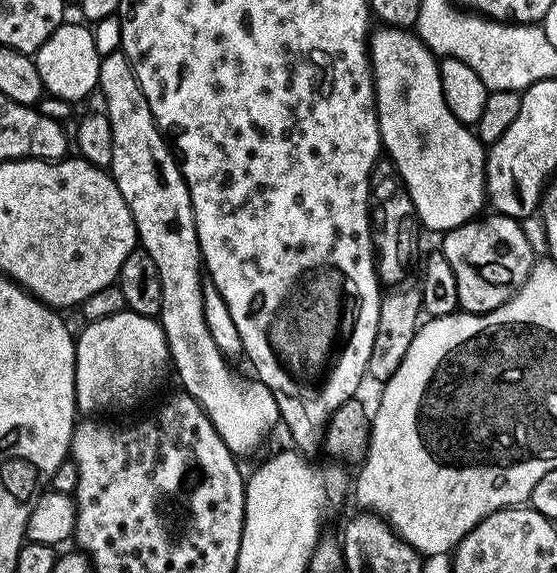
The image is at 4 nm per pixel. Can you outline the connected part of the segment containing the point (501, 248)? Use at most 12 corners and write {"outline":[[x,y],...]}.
{"outline":[[478,216],[440,238],[459,306],[486,313],[535,260],[518,218]]}

